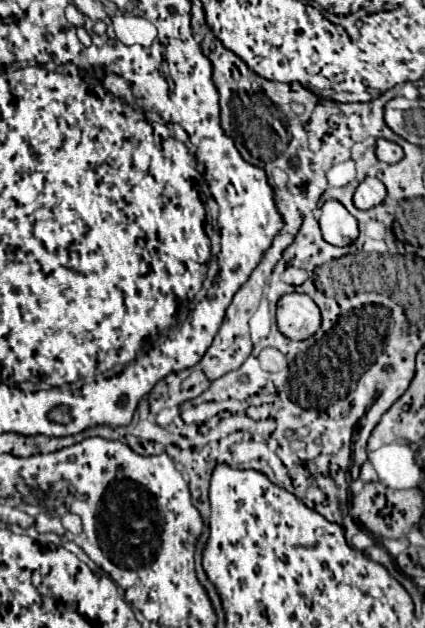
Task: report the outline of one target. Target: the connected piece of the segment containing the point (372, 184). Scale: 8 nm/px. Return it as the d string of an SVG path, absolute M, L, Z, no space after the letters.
M366 177L356 193L354 193L354 205L358 209L372 209L376 205L380 205L386 197L386 187L378 177Z

